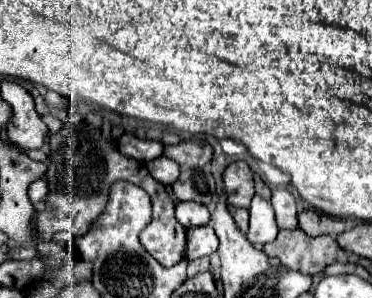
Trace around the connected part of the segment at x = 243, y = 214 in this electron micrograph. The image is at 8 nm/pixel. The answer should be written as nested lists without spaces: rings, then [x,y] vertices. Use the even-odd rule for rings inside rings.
[[[229,206],[229,212],[231,212],[233,220],[237,222],[239,230],[241,230],[241,232],[247,232],[247,230],[249,230],[249,212],[247,212],[247,208],[235,208],[235,206]]]

